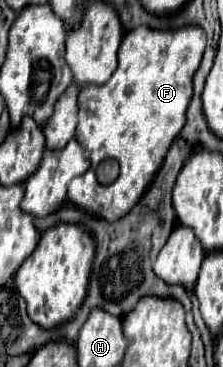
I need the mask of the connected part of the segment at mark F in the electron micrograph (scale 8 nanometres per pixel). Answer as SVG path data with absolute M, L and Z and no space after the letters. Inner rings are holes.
M146 25L128 31L118 49L118 65L116 75L104 85L86 85L78 95L78 127L76 141L82 145L90 167L86 173L76 177L68 187L68 199L106 221L118 221L124 217L136 201L142 197L156 171L160 169L164 155L172 143L172 139L180 133L186 121L186 109L192 99L192 77L200 67L202 55L206 49L206 33L200 25L184 25L180 29L158 31ZM104 159L116 159L120 163L120 175L114 183L102 185L96 177L96 169Z

